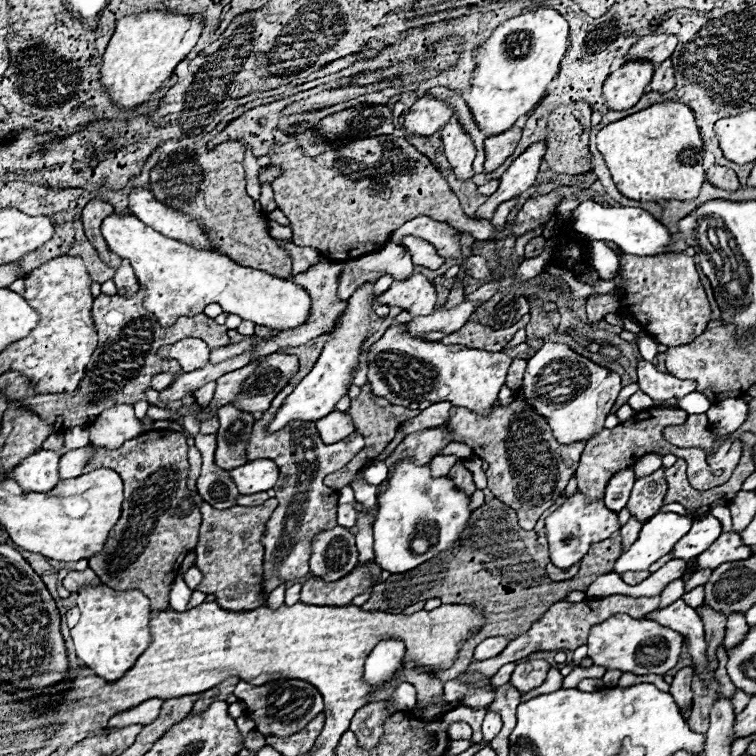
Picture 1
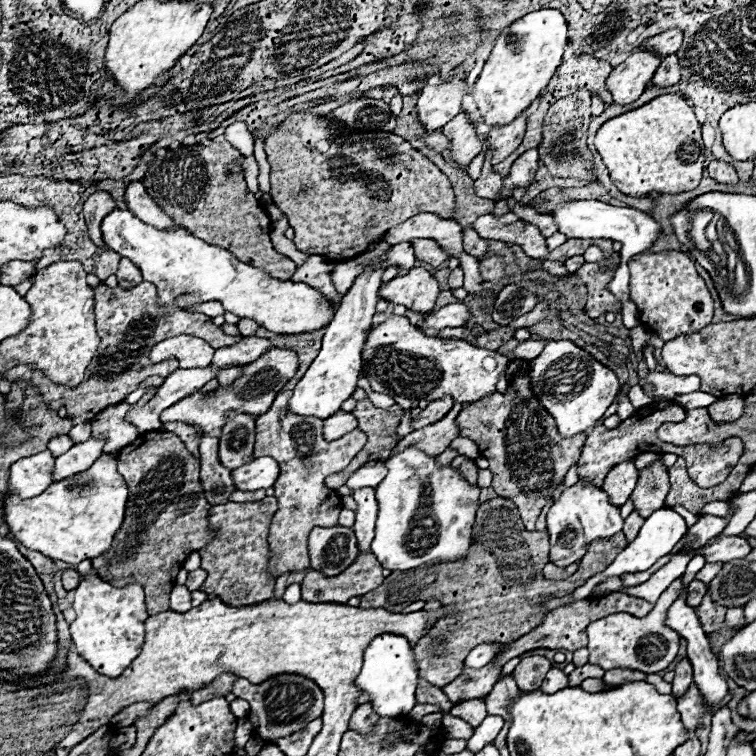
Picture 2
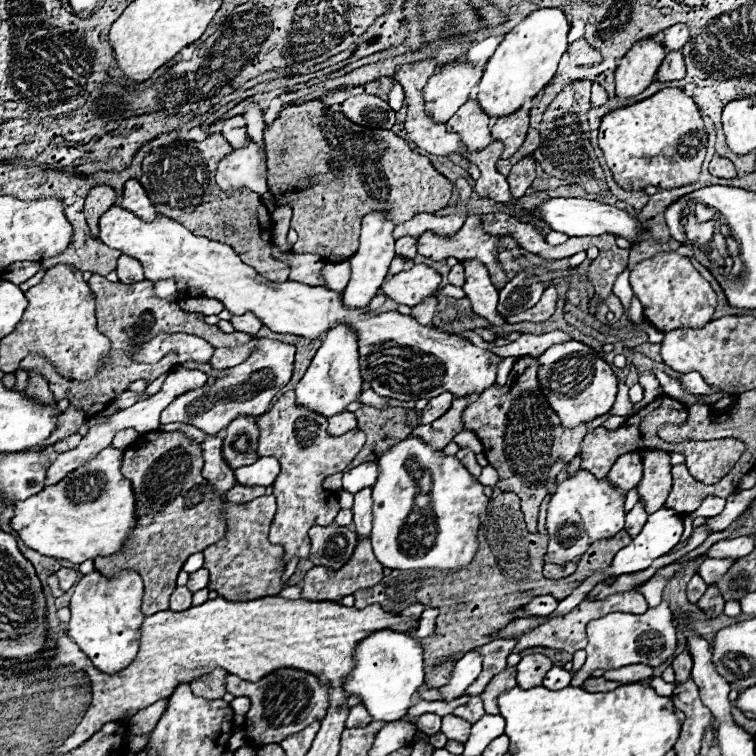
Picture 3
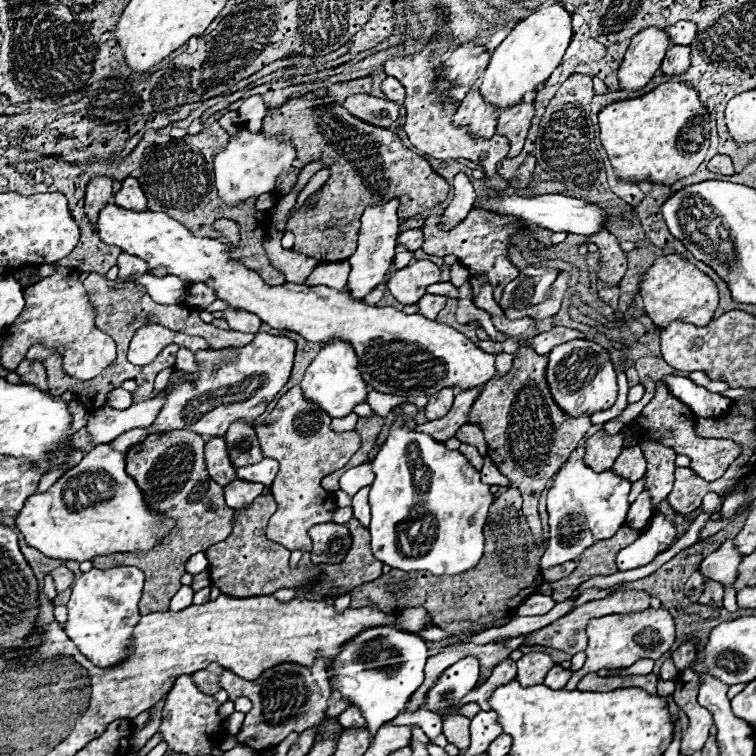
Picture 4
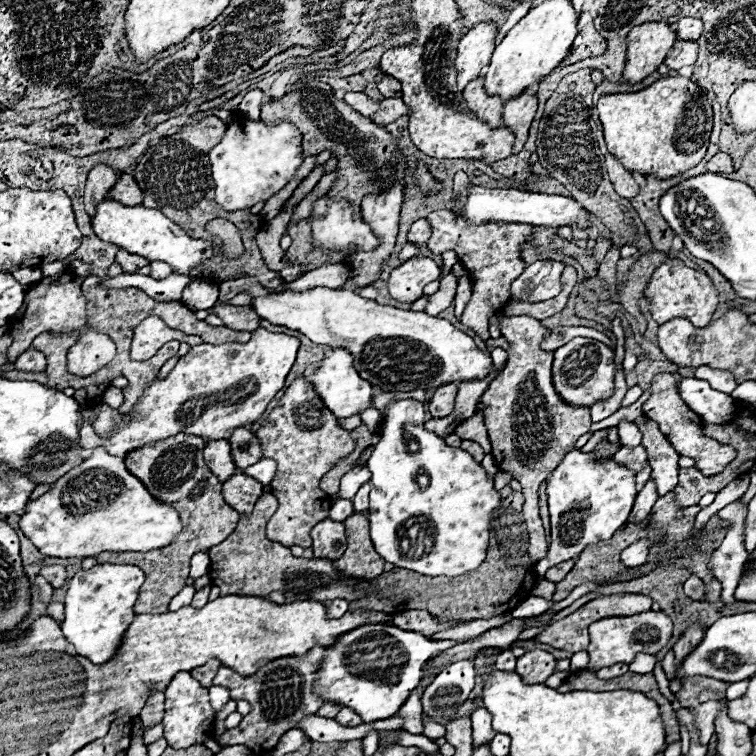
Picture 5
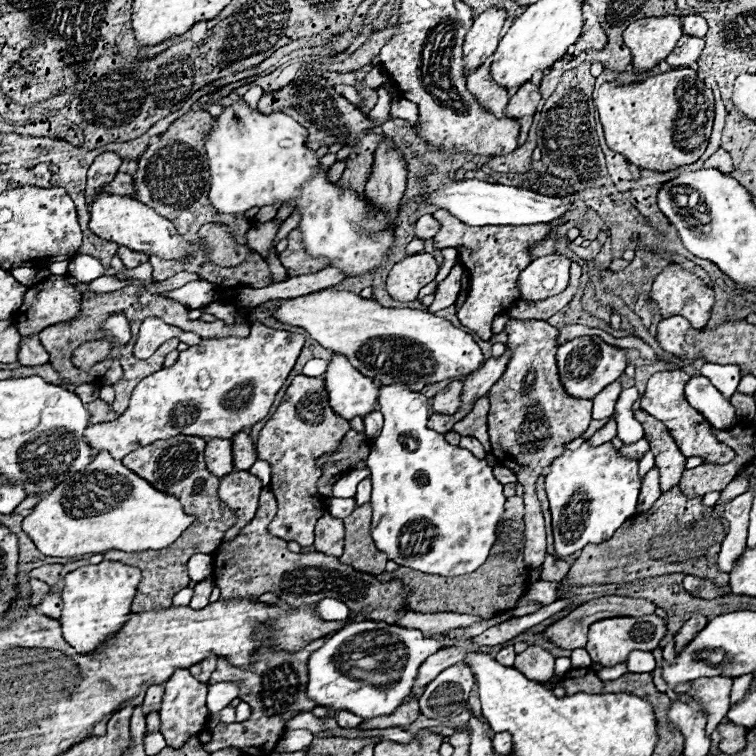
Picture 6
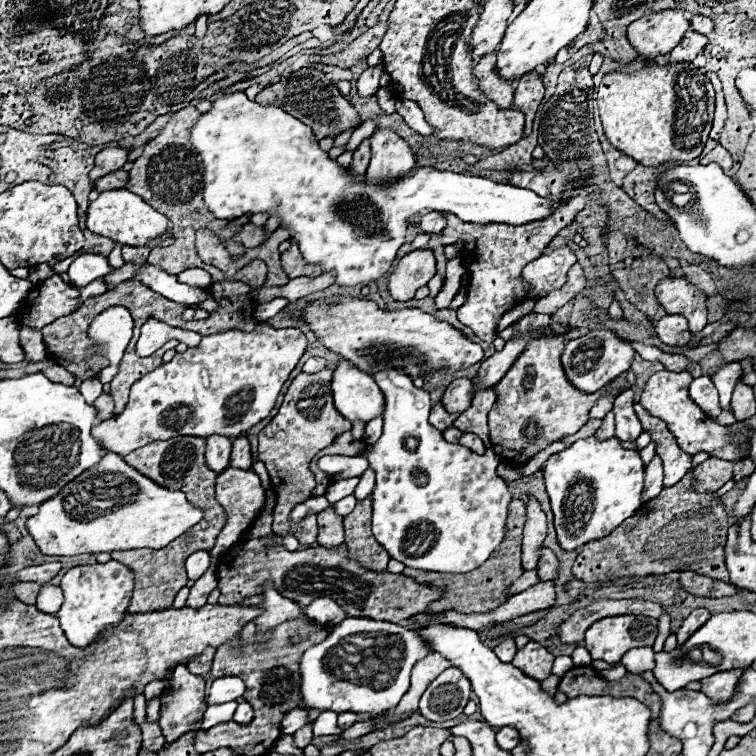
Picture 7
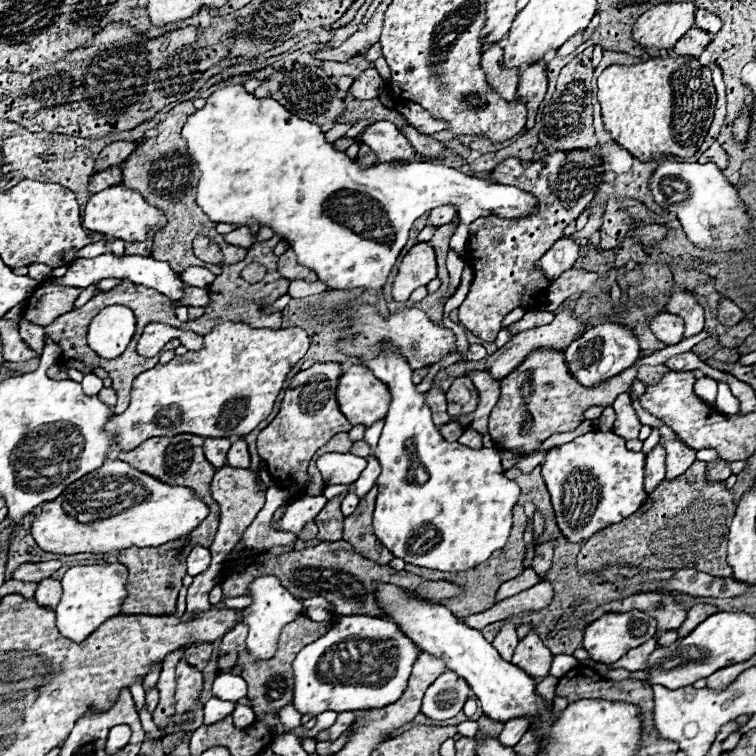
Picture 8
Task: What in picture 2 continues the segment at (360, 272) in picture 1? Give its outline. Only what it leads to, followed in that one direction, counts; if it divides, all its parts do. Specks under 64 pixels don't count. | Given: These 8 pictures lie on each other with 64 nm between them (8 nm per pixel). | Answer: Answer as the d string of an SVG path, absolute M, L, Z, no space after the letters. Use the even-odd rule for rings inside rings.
M400 242L400 244L394 244L390 246L390 250L384 254L384 256L378 256L376 260L372 260L372 268L378 268L382 266L384 270L390 268L390 266L396 266L398 270L404 270L408 272L412 266L414 266L414 250L408 242ZM346 260L346 262L336 264L336 268L332 272L332 280L334 280L338 294L344 296L348 292L348 288L354 284L356 276L360 276L360 272L364 272L364 268L368 268L368 264L360 264L356 260Z

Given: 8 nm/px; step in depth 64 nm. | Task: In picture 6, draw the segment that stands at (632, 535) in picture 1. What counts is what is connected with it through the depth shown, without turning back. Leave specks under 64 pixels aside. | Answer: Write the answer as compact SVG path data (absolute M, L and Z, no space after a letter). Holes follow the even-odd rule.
M652 468L646 478L642 480L642 490L640 490L640 498L638 498L638 506L636 506L636 514L644 514L648 512L648 508L654 504L654 500L662 494L660 490L660 484L658 484L658 470Z

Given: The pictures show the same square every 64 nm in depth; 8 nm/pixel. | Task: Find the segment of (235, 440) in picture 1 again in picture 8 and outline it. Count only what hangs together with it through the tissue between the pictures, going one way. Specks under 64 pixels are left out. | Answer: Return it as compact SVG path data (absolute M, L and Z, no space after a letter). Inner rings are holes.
M244 438L232 442L232 448L228 452L228 464L232 464L234 468L248 468L250 466L250 454L248 454L248 446L246 446Z

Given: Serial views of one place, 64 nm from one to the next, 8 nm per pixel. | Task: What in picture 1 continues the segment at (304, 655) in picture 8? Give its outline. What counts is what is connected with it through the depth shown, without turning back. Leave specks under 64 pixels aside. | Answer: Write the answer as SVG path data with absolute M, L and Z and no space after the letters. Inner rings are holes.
M382 640L366 658L364 664L364 680L368 680L372 686L382 686L386 682L394 682L404 666L404 644L398 640ZM400 682L388 698L388 708L392 712L410 712L416 704L416 688L408 682Z

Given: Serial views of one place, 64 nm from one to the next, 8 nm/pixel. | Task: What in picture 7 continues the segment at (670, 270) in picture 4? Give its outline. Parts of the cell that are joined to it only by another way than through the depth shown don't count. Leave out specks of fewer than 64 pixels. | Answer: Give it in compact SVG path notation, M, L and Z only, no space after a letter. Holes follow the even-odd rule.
M674 274L662 278L654 294L666 314L682 314L688 320L690 332L700 332L708 324L708 296L686 278Z

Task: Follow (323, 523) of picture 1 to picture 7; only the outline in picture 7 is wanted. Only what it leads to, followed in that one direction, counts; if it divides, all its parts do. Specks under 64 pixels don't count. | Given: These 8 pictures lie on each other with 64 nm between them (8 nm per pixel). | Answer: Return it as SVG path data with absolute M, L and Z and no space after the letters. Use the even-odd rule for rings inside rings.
M324 368L316 374L298 374L278 410L278 414L270 420L270 424L258 434L258 460L262 460L268 468L272 488L276 492L276 508L274 508L274 524L272 530L278 536L296 536L300 544L316 542L316 514L306 516L300 524L292 524L290 512L292 506L302 504L302 500L312 498L312 490L316 486L314 472L310 470L312 458L328 448L340 432L352 430L352 422L340 416L332 402L332 368Z

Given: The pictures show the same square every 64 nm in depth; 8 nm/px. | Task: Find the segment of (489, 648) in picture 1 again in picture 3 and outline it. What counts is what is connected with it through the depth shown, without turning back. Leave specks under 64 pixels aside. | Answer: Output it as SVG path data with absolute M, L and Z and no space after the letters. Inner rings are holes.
M468 652L464 658L460 658L456 662L456 668L452 672L452 678L446 686L438 688L440 694L444 696L444 702L450 702L454 698L458 698L480 674L482 670L482 654L480 652Z

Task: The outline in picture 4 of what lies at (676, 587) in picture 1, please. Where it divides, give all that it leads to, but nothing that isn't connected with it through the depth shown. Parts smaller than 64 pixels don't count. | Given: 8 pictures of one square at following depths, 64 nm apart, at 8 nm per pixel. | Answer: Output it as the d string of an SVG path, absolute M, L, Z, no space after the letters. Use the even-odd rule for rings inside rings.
M660 606L660 608L648 608L644 612L636 612L636 614L610 614L602 618L592 618L588 622L586 634L590 640L586 648L588 658L586 658L586 664L578 672L574 672L570 682L566 684L566 688L570 690L574 690L580 676L586 676L588 672L598 672L602 668L606 670L628 668L642 658L658 660L660 656L664 656L674 644L674 620L668 608Z

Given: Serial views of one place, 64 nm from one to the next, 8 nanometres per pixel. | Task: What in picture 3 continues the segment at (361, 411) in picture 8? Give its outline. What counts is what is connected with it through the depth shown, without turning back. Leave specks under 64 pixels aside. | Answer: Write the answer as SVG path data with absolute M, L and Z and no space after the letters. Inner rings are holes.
M338 322L328 330L304 378L296 384L296 404L300 404L300 408L308 408L310 412L320 412L322 416L330 418L342 414L350 402L358 400L360 390L362 378L358 364L358 336L346 322Z

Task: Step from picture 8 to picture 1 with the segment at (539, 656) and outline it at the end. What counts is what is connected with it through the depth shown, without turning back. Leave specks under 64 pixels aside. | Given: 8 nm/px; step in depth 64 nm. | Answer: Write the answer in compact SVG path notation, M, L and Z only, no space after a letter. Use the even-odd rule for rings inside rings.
M522 660L514 672L512 672L512 680L510 684L518 690L518 692L530 692L534 688L538 688L540 684L544 684L546 674L552 666L546 660Z

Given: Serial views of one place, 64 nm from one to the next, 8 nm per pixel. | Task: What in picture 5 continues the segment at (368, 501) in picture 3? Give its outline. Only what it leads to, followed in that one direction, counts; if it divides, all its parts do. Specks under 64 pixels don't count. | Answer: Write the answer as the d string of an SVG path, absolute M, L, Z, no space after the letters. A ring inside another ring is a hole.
M364 484L356 496L352 498L352 504L354 504L354 510L356 512L366 512L368 510L368 492L370 492L370 484Z

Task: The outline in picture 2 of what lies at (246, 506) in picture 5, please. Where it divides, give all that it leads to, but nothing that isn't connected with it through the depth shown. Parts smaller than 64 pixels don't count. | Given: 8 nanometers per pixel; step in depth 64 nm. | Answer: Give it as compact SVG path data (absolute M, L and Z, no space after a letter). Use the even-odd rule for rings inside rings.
M236 490L230 496L230 502L238 502L238 504L242 504L242 502L256 502L256 500L264 500L264 496L266 496L264 490L258 490L258 492L240 492L240 490Z

